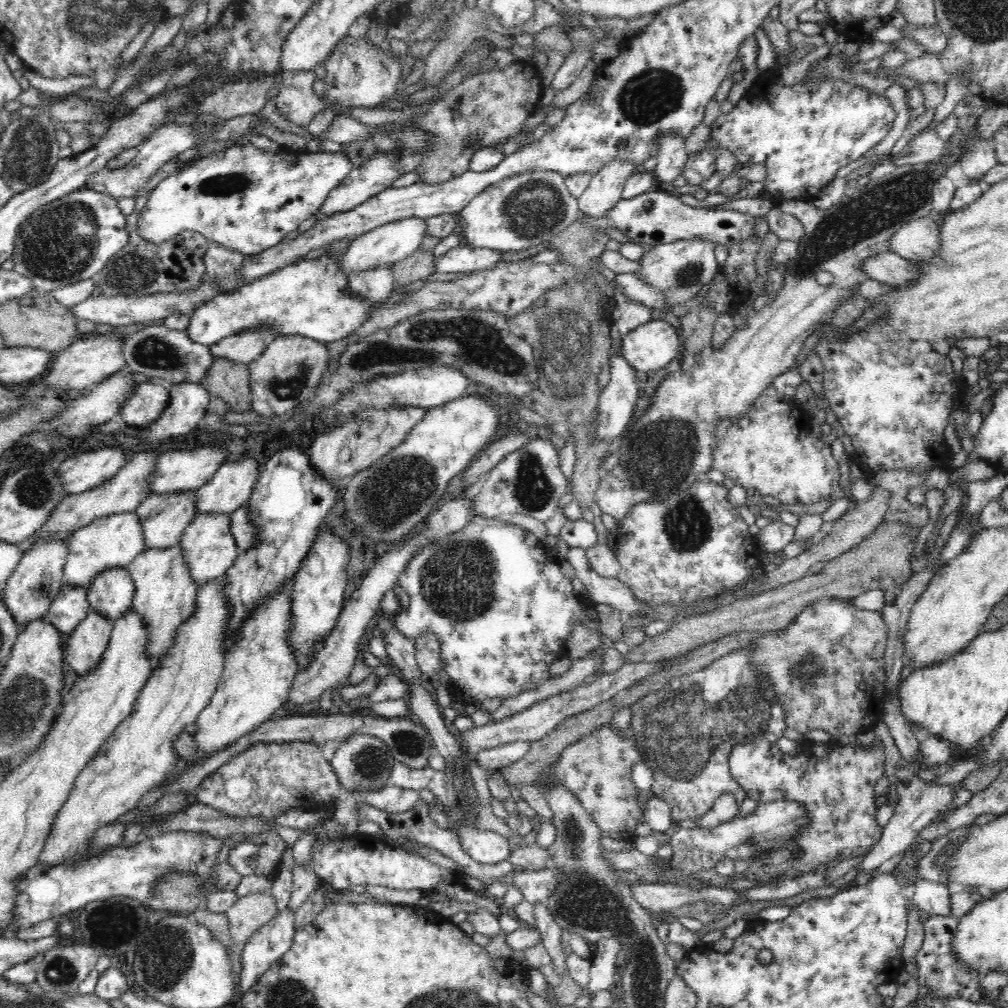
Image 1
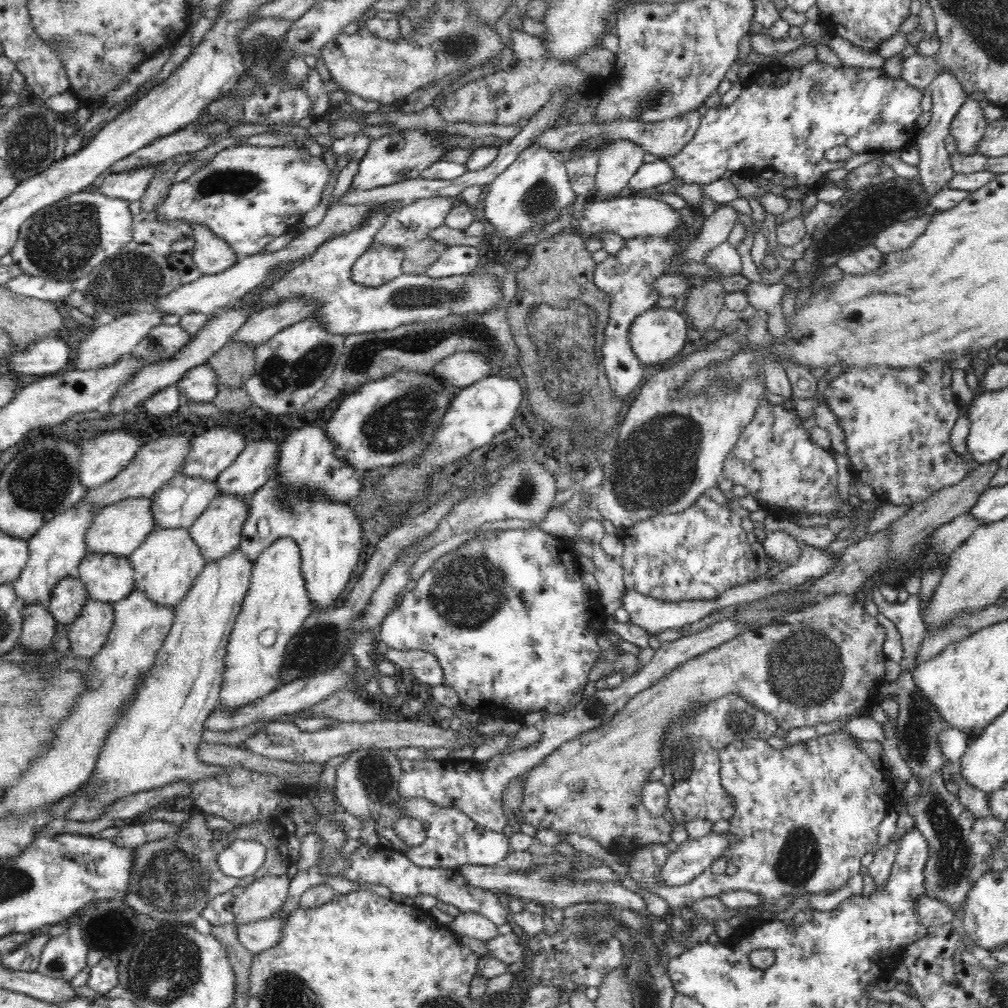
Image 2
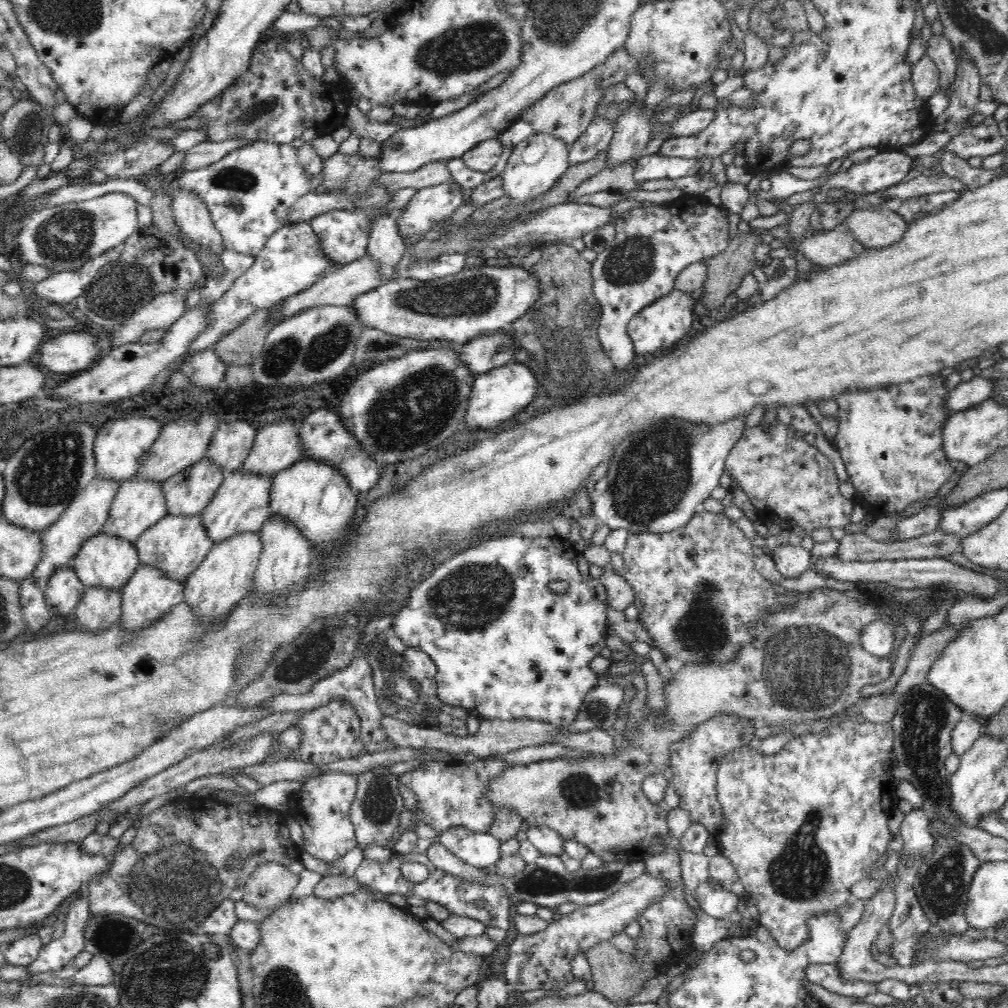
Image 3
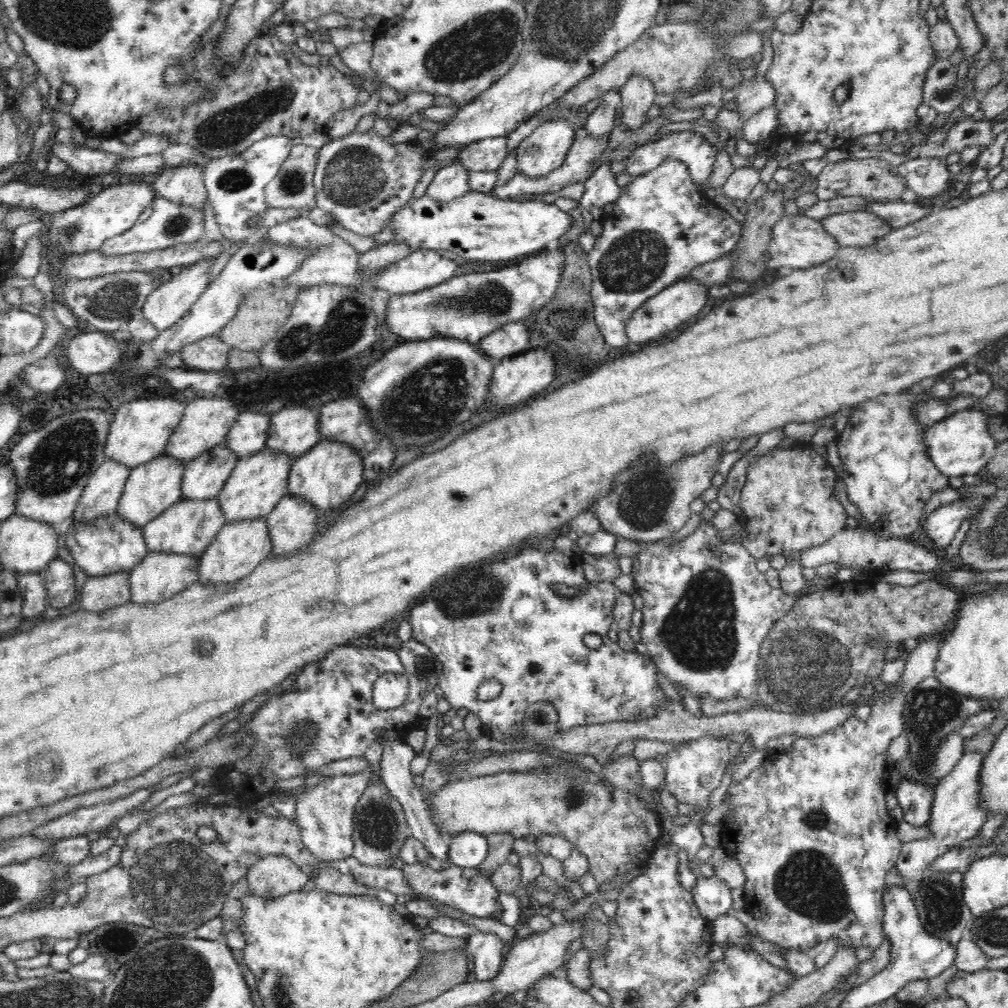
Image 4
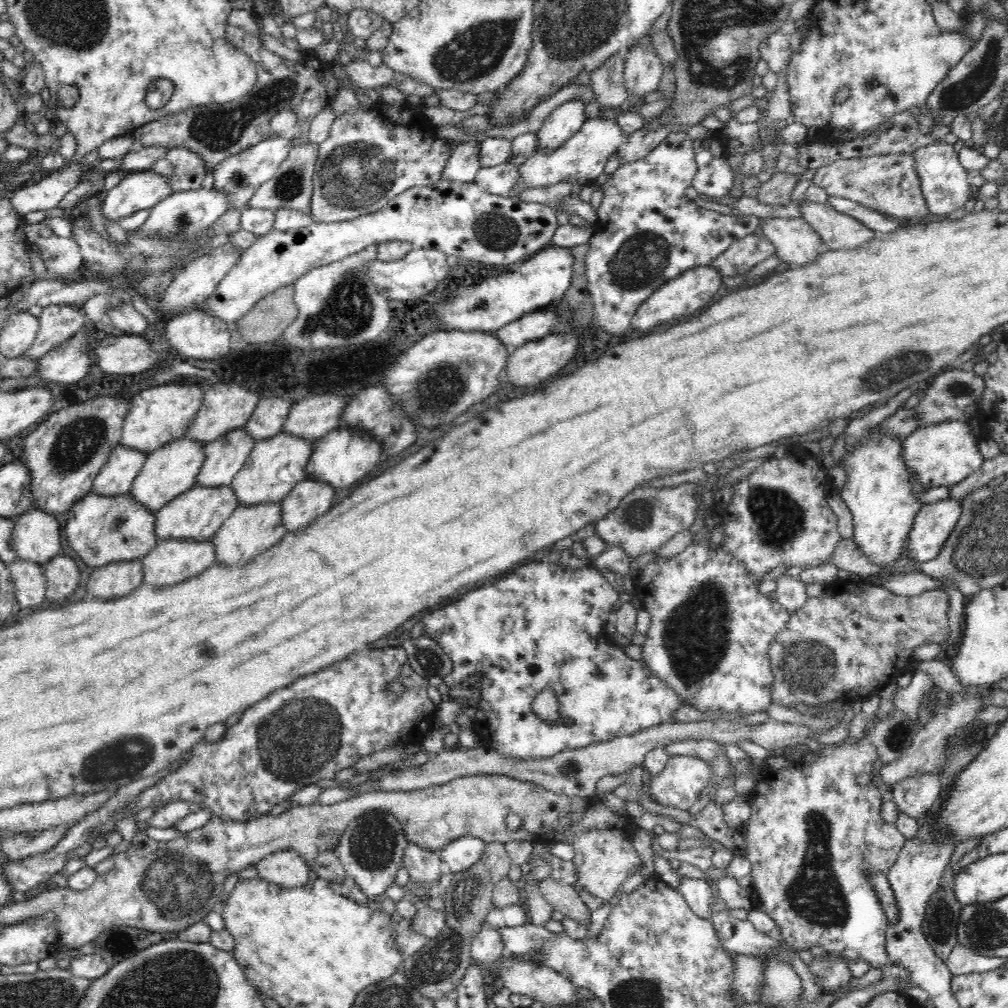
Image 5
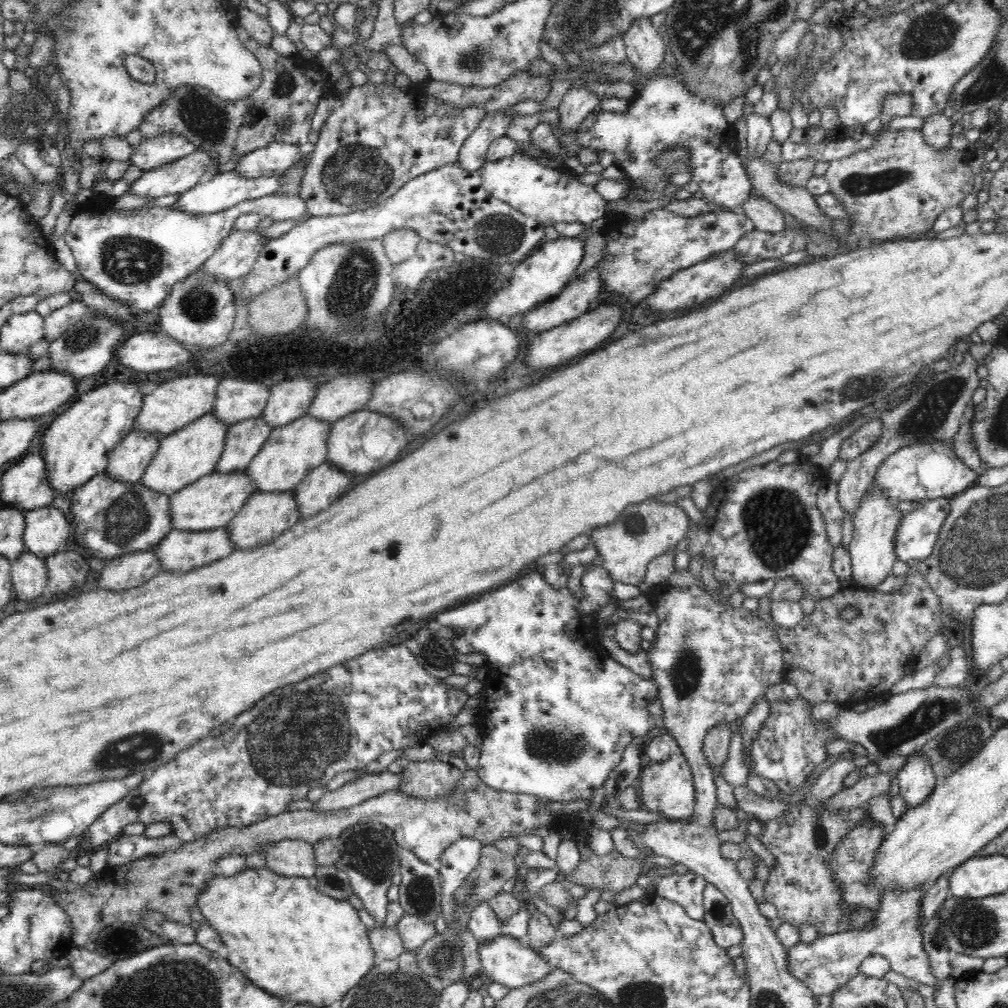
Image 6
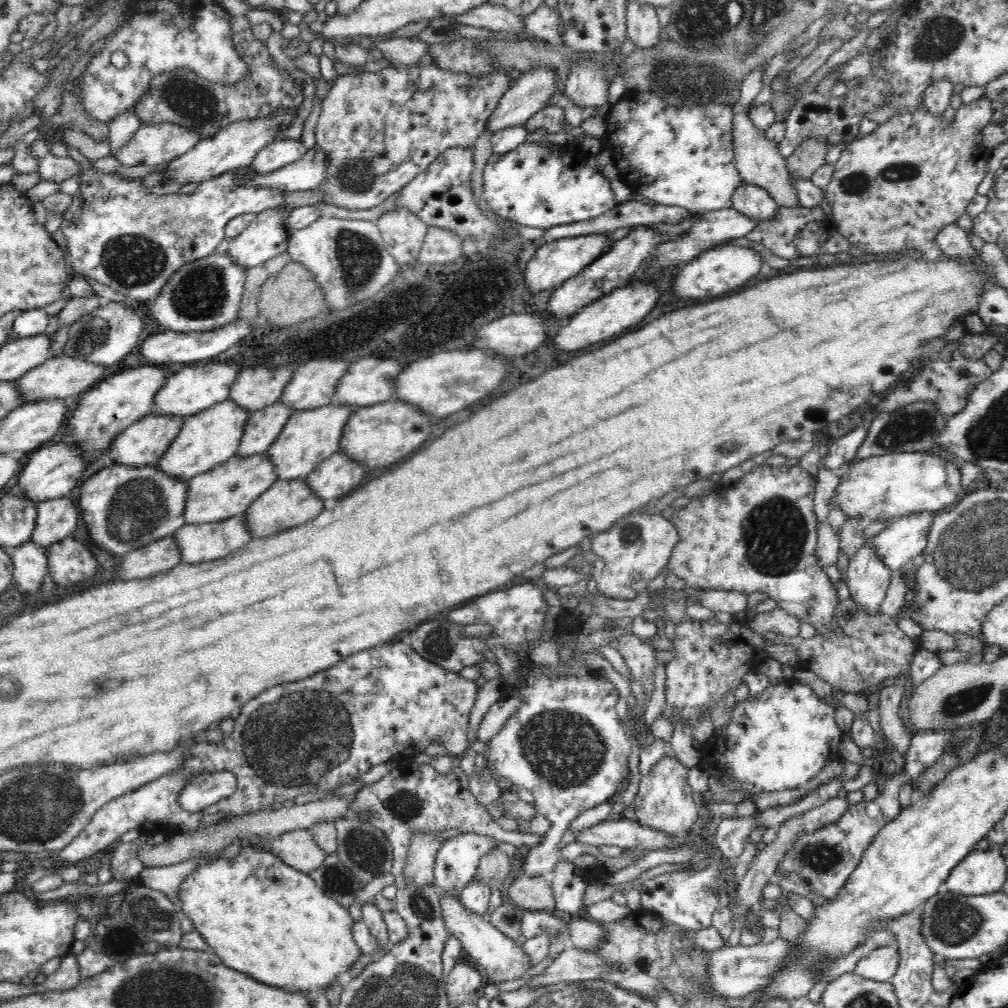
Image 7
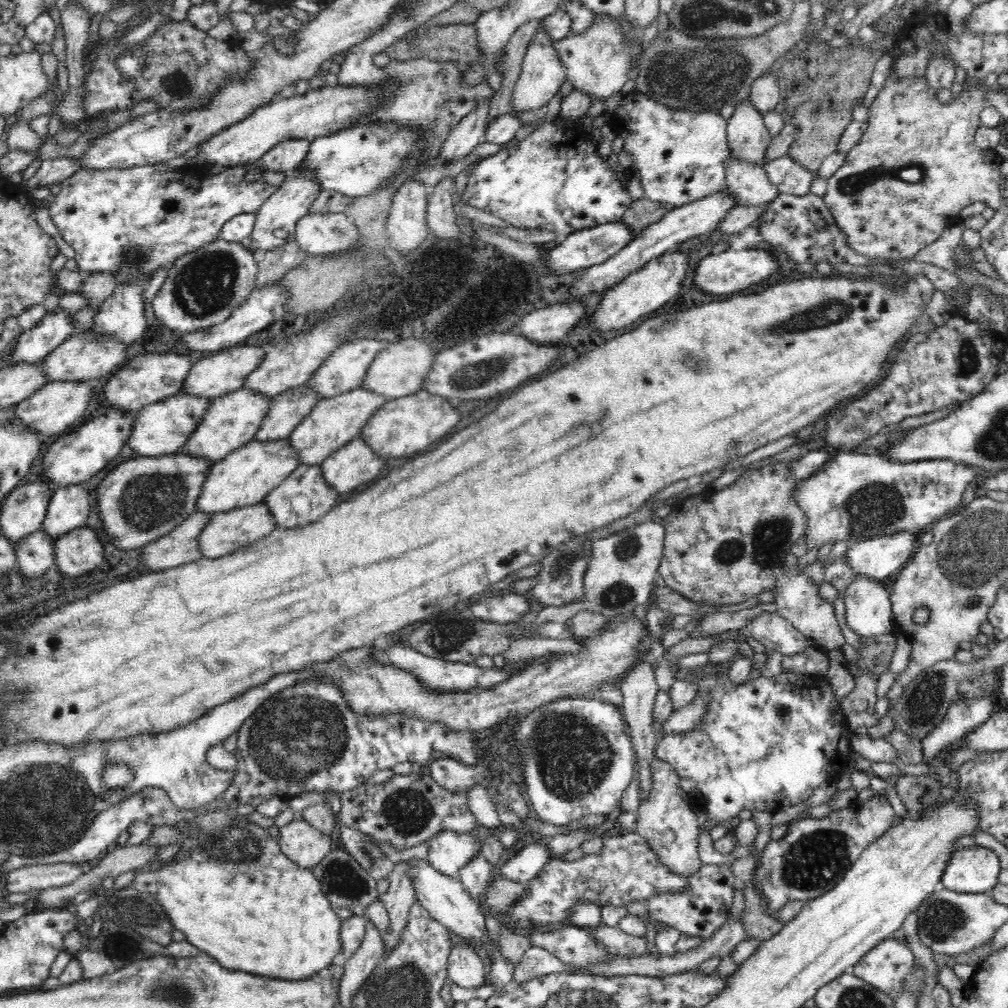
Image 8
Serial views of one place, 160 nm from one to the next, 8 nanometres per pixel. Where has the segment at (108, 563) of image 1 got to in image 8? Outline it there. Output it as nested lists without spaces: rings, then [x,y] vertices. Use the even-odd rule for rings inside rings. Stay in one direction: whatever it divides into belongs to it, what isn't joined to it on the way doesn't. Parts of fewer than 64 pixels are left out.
[[[246,387],[216,397],[194,434],[188,438],[188,442],[179,452],[204,457],[212,464],[220,462],[232,451],[255,439],[256,432],[260,430],[262,420],[270,408],[271,399],[268,395],[262,395]]]

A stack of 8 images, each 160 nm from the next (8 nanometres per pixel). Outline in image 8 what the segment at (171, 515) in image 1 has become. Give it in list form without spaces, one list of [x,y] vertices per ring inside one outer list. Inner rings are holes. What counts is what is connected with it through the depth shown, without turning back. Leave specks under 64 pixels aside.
[[[306,384],[281,392],[271,399],[270,408],[255,438],[260,441],[288,439],[319,400],[320,395]]]

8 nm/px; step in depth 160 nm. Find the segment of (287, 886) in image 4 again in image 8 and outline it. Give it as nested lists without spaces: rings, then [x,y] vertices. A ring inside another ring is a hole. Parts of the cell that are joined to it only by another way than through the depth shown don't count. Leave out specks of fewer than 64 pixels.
[[[295,818],[279,828],[278,843],[284,855],[302,868],[311,869],[336,847],[336,840],[314,828],[307,820]]]

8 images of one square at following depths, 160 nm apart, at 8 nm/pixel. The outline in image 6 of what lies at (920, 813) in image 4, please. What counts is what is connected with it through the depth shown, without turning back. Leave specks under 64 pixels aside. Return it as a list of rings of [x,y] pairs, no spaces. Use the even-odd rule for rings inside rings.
[[[918,751],[907,756],[906,763],[896,775],[899,780],[899,794],[910,807],[927,799],[939,781],[935,777],[930,759]]]

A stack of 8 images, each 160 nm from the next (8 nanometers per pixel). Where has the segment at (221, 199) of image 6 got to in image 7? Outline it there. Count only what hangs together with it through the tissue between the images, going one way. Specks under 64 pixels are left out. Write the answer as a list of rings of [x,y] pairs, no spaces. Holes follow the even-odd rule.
[[[315,145],[307,150],[300,160],[274,172],[257,175],[253,181],[244,179],[244,172],[248,168],[237,169],[236,181],[242,184],[242,187],[270,187],[278,189],[280,192],[285,190],[290,190],[290,192],[316,190],[326,180],[327,163],[327,153],[320,146]]]

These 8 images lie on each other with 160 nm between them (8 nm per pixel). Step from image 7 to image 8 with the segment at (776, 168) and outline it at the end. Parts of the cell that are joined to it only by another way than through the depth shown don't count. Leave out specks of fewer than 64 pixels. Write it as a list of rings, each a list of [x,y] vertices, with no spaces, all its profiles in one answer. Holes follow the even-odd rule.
[[[749,101],[736,105],[728,120],[727,135],[732,155],[749,164],[768,164],[766,154],[770,146],[771,133],[764,123],[763,115]]]

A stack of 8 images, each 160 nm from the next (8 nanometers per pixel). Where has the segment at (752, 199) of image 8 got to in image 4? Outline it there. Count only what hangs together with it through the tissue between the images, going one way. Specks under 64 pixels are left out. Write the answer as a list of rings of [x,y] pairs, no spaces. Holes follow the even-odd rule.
[[[787,215],[782,217],[772,228],[766,252],[766,267],[768,269],[782,269],[791,271],[805,269],[822,264],[836,256],[840,246],[837,240],[828,235],[822,222],[804,215]]]

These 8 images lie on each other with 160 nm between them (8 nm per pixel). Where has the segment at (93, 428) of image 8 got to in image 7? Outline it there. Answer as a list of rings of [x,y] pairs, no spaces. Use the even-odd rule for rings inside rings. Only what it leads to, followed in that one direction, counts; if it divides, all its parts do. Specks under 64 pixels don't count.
[[[56,442],[52,446],[40,448],[32,458],[28,460],[22,471],[19,472],[19,481],[16,484],[16,490],[21,491],[23,496],[32,499],[35,503],[41,503],[56,497],[65,497],[72,492],[72,488],[78,484],[82,478],[82,472],[87,466],[82,451],[76,445],[70,445],[70,442]]]

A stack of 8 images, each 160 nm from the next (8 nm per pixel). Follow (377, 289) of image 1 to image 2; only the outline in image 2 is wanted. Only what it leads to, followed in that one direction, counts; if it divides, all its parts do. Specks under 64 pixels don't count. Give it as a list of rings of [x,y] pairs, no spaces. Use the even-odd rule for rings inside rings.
[[[379,244],[371,246],[351,267],[354,282],[376,288],[394,280],[402,272],[404,249]]]

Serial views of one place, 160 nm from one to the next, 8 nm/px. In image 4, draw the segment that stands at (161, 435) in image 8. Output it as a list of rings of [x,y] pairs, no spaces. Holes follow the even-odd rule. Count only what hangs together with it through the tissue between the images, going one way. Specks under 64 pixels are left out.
[[[114,459],[100,464],[84,487],[72,523],[91,523],[116,511],[130,471],[128,465]]]

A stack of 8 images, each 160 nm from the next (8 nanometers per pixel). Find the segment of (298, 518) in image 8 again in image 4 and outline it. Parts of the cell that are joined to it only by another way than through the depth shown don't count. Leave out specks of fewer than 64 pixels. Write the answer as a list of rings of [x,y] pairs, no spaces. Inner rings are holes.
[[[261,516],[252,520],[230,521],[226,523],[216,538],[208,545],[201,556],[200,575],[198,582],[209,586],[232,584],[250,576],[258,564],[264,562],[272,552],[272,537],[268,531],[268,519]]]

